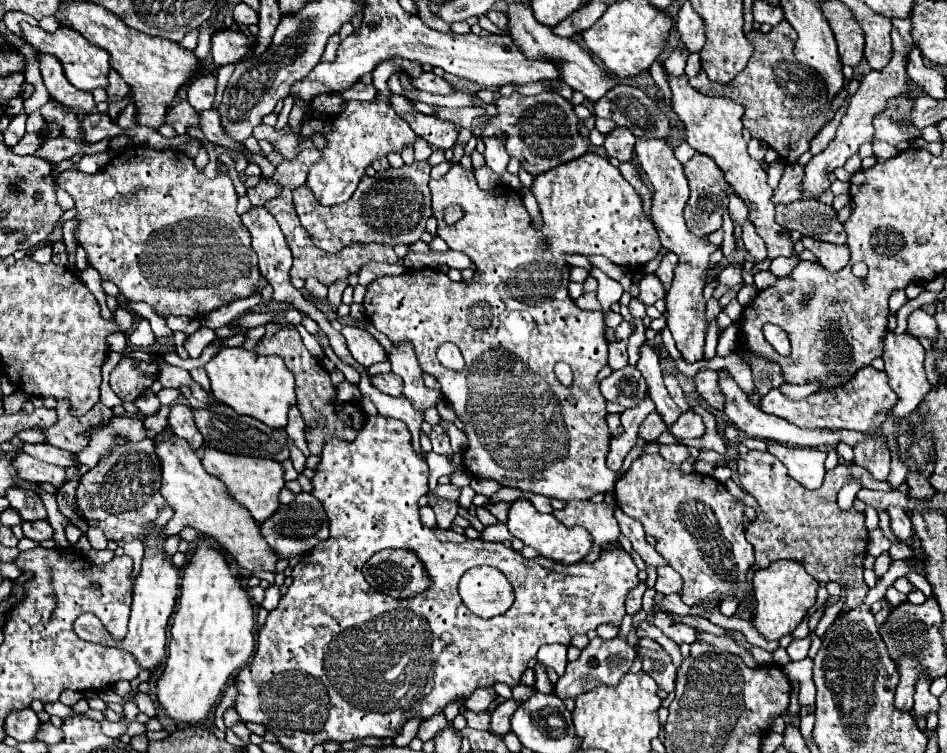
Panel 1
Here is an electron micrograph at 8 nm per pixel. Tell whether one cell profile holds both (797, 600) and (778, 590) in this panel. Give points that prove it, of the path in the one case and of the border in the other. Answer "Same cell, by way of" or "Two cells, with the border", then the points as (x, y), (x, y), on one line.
Same cell, by way of (785, 598)

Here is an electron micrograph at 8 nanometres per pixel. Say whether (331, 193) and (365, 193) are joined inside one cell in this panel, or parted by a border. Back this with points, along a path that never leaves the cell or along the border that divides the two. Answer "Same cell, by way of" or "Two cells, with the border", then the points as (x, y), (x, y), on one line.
Two cells, with the border (306, 183), (312, 189), (320, 204), (335, 206), (347, 202), (356, 191), (360, 180), (366, 178)

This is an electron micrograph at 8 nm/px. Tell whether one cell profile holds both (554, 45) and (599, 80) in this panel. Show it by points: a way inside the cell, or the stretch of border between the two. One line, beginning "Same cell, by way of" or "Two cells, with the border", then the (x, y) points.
Same cell, by way of (593, 71)

